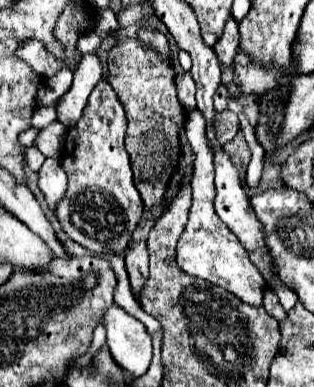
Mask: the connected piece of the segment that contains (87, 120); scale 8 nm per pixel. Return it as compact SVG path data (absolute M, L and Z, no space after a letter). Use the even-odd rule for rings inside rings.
M101 79L91 91L81 119L67 133L67 141L65 141L63 155L61 155L61 165L69 177L69 183L67 183L65 197L57 203L57 209L55 209L57 219L61 227L65 229L65 233L73 241L77 241L79 245L83 245L85 249L93 253L111 253L111 251L123 253L143 213L143 201L141 201L139 191L135 189L133 173L129 165L129 153L125 149L125 131L127 131L125 109L119 97L115 95L115 91L111 89L111 85L105 79Z

